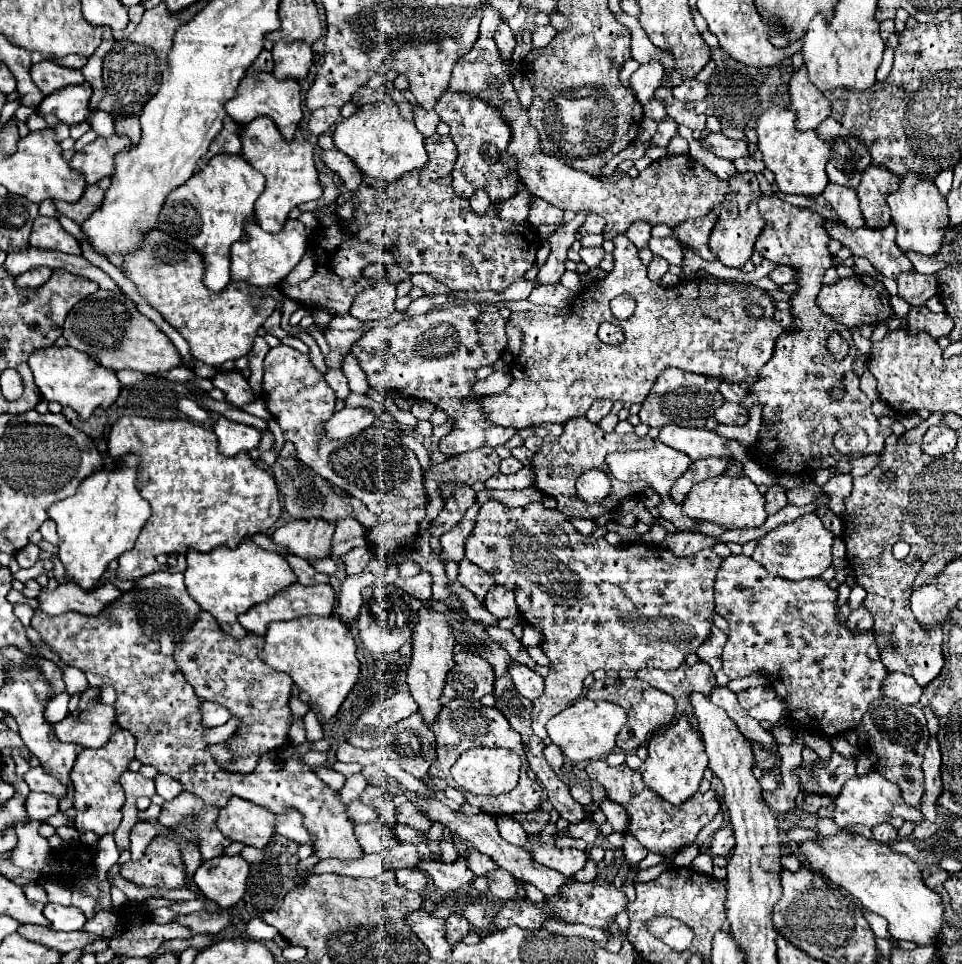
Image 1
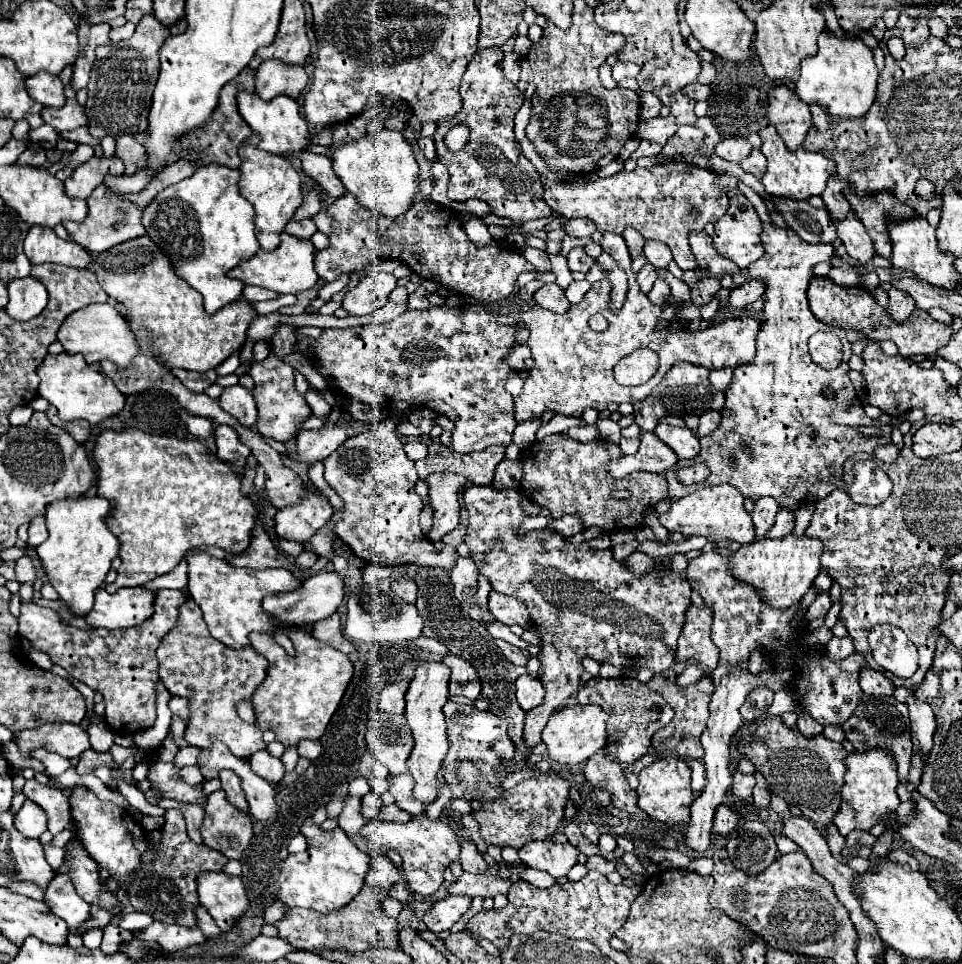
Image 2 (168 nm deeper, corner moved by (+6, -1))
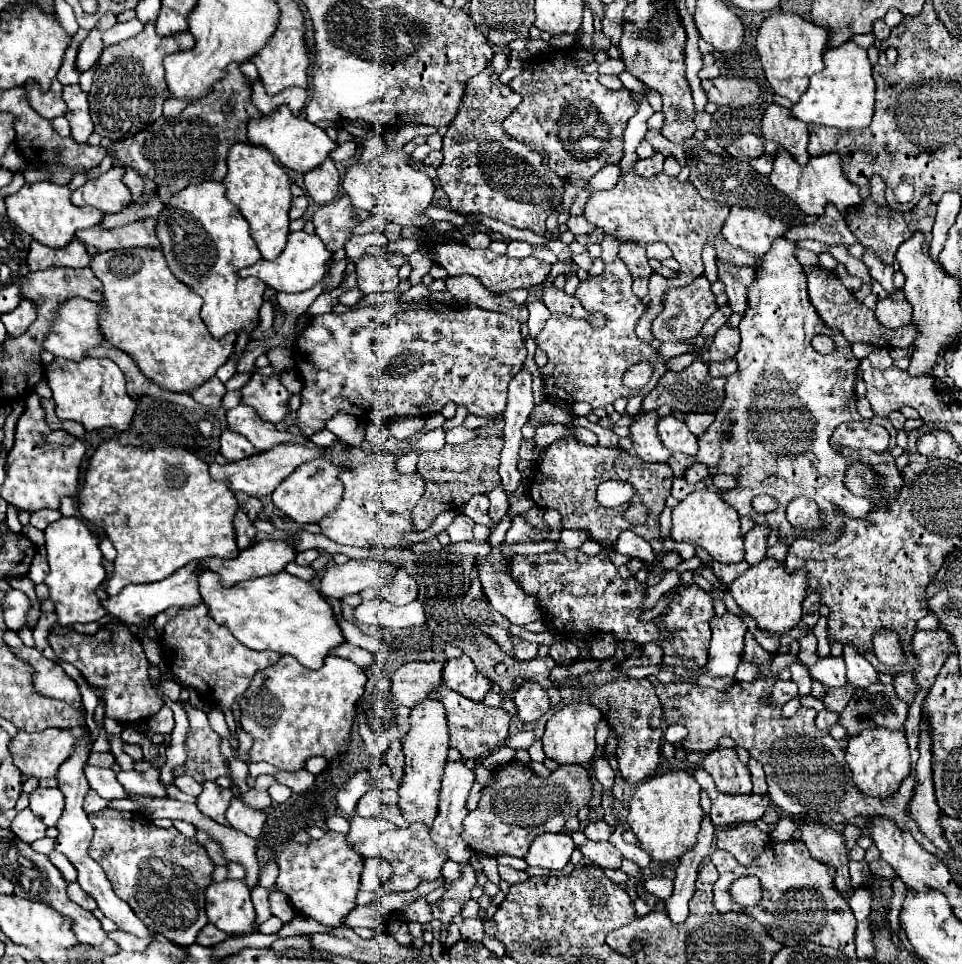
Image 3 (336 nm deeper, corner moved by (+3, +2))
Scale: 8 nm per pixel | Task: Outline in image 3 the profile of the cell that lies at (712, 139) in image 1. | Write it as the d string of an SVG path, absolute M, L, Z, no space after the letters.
M744 134L742 138L738 138L734 144L730 144L728 148L728 154L736 160L752 160L752 158L758 158L760 154L764 154L764 148L762 148L762 142L758 140L756 134Z

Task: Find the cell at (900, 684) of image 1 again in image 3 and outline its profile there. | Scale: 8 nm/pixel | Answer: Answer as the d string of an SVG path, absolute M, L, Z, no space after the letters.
M854 644L844 646L844 660L848 668L848 680L858 688L868 688L870 684L878 682L878 672L874 666L860 654Z

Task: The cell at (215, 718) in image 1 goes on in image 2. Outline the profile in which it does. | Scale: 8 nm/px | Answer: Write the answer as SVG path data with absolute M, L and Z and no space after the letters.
M173 695L171 701L169 701L169 709L171 709L173 713L177 713L183 721L189 721L189 701Z

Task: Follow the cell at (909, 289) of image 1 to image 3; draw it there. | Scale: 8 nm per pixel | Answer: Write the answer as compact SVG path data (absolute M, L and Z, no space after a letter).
M896 290L876 304L874 314L884 326L900 328L912 320L912 306L908 304L904 290Z

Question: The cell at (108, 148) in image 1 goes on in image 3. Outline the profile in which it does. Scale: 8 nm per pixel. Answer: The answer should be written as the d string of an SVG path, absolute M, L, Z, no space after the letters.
M112 166L108 172L94 180L86 180L84 186L72 192L72 204L76 206L94 206L104 214L120 212L126 204L132 202L128 186L122 182L122 166Z

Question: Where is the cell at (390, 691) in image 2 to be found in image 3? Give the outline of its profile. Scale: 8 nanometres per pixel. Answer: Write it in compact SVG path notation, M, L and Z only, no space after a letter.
M444 661L409 662L400 666L392 676L392 696L414 708L432 688L438 688L442 681Z

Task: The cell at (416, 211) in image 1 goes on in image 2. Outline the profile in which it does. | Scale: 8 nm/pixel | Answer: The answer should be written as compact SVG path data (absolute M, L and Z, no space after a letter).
M349 193L335 199L335 203L327 209L327 215L333 219L329 245L315 257L315 271L319 277L333 281L341 273L361 271L367 267L371 257L399 259L421 279L471 295L483 303L495 303L515 293L515 281L521 273L535 271L535 267L525 261L521 253L509 251L499 243L491 243L483 249L475 247L467 239L461 221L449 209L441 209L437 203L427 203L421 195L417 197L421 201L413 203L413 207L399 219L369 213Z

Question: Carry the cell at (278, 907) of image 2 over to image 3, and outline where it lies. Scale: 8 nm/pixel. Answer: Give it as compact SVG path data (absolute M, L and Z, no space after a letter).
M271 916L266 922L260 925L259 932L264 934L275 934L277 933L284 923L276 916Z

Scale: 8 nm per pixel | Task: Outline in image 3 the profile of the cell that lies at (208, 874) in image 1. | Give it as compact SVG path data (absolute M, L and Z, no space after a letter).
M246 880L212 882L206 888L208 920L228 934L250 934L254 930L254 906Z

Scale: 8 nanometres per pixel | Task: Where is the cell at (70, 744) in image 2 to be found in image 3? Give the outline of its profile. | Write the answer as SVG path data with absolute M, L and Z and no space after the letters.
M46 728L42 732L18 732L10 740L10 752L16 768L24 776L54 778L60 764L74 752L76 738L64 728Z

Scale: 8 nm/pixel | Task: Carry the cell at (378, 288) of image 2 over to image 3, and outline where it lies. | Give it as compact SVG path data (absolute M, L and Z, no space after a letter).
M364 254L356 262L356 272L358 272L356 288L364 296L378 292L394 292L400 284L398 268L390 266L388 260L380 254Z

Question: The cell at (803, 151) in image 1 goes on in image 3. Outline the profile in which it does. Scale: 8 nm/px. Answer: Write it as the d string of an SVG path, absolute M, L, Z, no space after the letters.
M778 148L776 156L774 156L774 170L768 176L772 186L776 186L778 190L782 190L790 200L794 200L798 204L800 210L804 210L806 214L824 214L824 206L828 202L836 204L838 210L844 214L850 206L856 206L862 202L858 188L854 184L850 184L840 168L840 156L836 154L822 154L822 156L812 156L804 166L798 164L790 152L786 152L784 148Z

